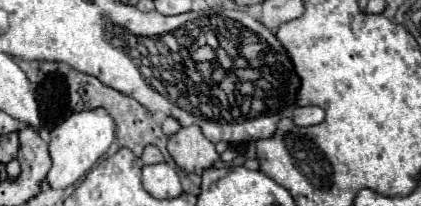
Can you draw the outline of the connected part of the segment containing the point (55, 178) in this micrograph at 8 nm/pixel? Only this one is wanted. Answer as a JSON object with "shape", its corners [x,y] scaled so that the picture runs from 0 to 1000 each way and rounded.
{"shape":[[[247,519],[171,549],[147,607],[138,607],[119,646],[119,762],[124,762],[124,820],[114,830],[119,908],[157,917],[162,898],[176,898],[257,733],[271,675],[276,675],[276,597]]]}

